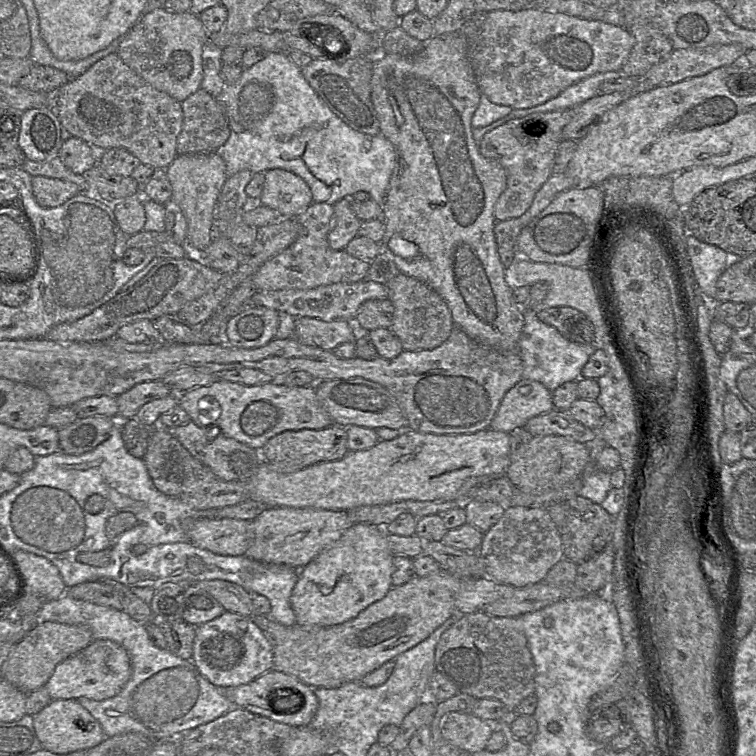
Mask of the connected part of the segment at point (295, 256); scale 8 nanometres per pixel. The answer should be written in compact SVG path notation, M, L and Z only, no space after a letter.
M313 202L303 213L292 218L295 218L300 224L301 234L293 244L263 263L252 275L250 279L257 290L307 290L323 285L335 283L354 283L365 279L369 271L371 261L360 260L351 256L345 250L333 250L329 246L328 234L332 229L332 222L334 221L333 205Z

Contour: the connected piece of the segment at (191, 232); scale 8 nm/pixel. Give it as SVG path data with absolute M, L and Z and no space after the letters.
M217 152L177 155L165 169L172 186L172 200L180 207L187 223L187 246L191 252L204 251L213 239L213 210L229 177L223 158Z

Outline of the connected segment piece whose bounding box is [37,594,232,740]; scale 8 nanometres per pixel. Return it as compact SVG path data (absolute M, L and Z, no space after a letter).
M64 594L58 599L46 601L38 611L37 622L47 621L86 626L91 630L94 640L111 640L126 649L131 661L131 677L122 690L117 695L102 701L86 697L76 699L100 723L105 737L138 732L155 740L178 739L182 734L199 725L209 723L231 710L232 703L224 696L220 688L201 675L192 660L177 657L168 649L157 648L150 641L145 625L131 618L124 611L77 600Z

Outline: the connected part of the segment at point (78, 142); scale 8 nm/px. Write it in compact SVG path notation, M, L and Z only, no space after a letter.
M77 137L65 140L60 148L59 157L63 164L76 174L83 174L99 161L99 153L103 148L92 147Z

